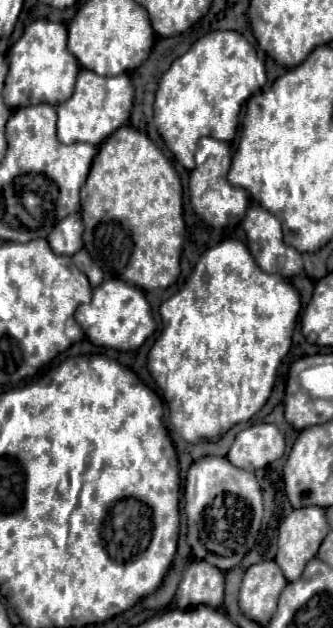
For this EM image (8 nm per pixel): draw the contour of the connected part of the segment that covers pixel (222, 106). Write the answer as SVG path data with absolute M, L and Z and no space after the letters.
M212 31L198 39L186 55L178 57L170 69L162 75L154 101L154 123L162 135L166 147L174 153L176 161L186 169L194 169L194 151L196 141L202 137L214 137L220 141L232 141L238 129L240 107L246 99L260 90L266 83L267 75L264 62L258 57L254 47L236 31Z

